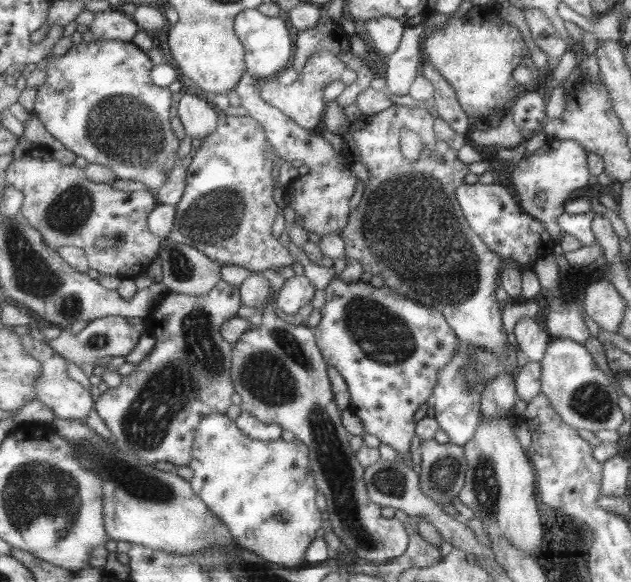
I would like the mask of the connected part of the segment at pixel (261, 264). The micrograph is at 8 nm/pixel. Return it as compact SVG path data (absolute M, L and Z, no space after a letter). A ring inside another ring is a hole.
M222 112L218 130L204 141L188 169L190 184L178 205L175 228L169 238L198 248L223 265L239 265L255 271L293 266L297 262L293 252L273 234L273 226L281 212L275 200L273 179L273 168L280 156L277 148L271 151L271 144L263 123L253 116L228 116Z

